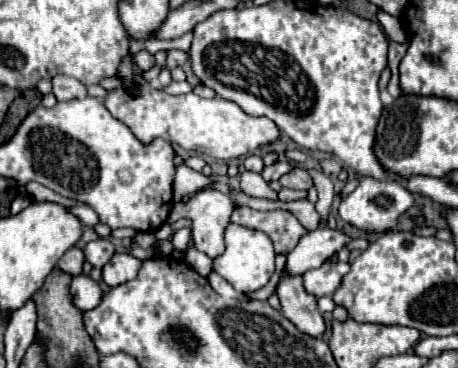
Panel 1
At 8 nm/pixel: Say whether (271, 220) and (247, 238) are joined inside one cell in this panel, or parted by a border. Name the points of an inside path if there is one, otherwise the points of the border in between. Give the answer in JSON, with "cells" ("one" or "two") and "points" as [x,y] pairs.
{"cells":"two","points":[[230,222],[266,233],[273,241],[275,254]]}

